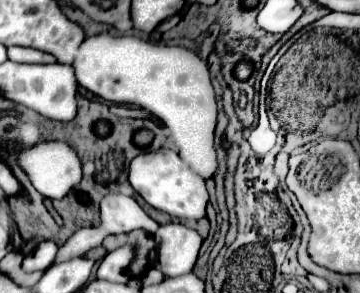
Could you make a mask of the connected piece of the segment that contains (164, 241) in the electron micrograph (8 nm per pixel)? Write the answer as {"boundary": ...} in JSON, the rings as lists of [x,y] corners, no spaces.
{"boundary":[[[169,223],[161,225],[153,237],[157,243],[157,269],[165,277],[193,271],[203,241],[195,229],[189,229],[183,223]]]}

